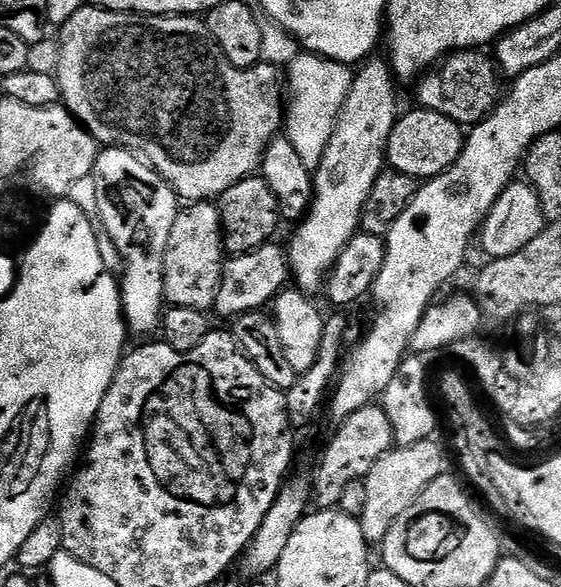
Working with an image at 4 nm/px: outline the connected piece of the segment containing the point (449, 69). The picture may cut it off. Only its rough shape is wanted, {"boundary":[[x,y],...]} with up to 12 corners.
{"boundary":[[484,50],[454,52],[415,85],[419,107],[462,126],[502,99]]}

